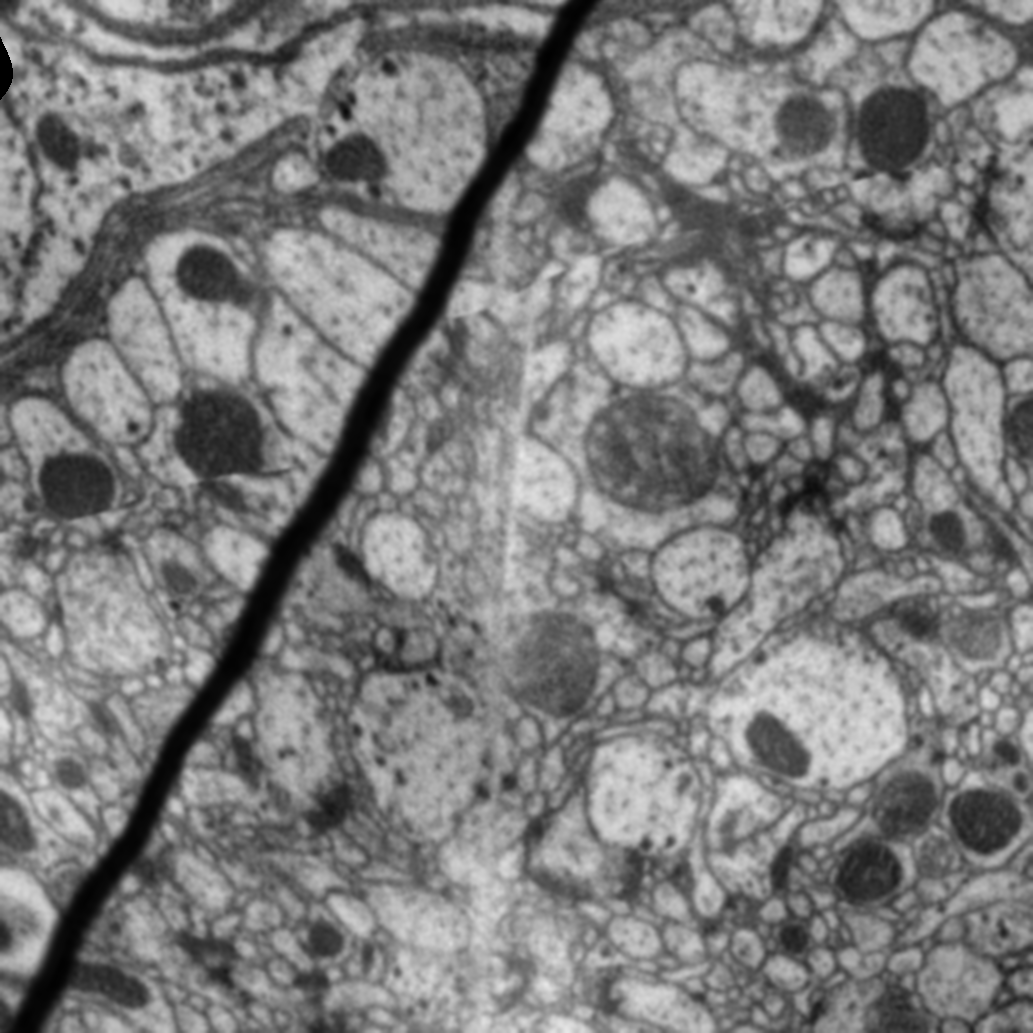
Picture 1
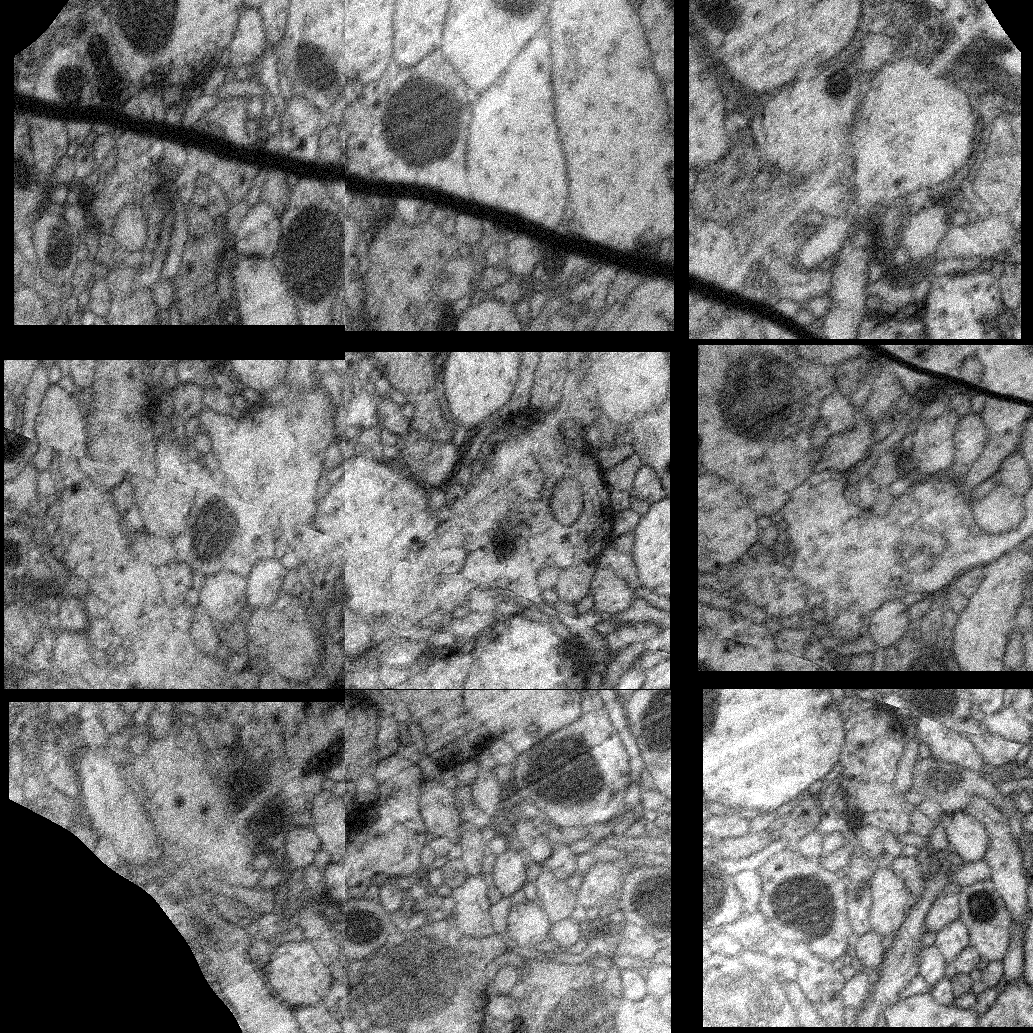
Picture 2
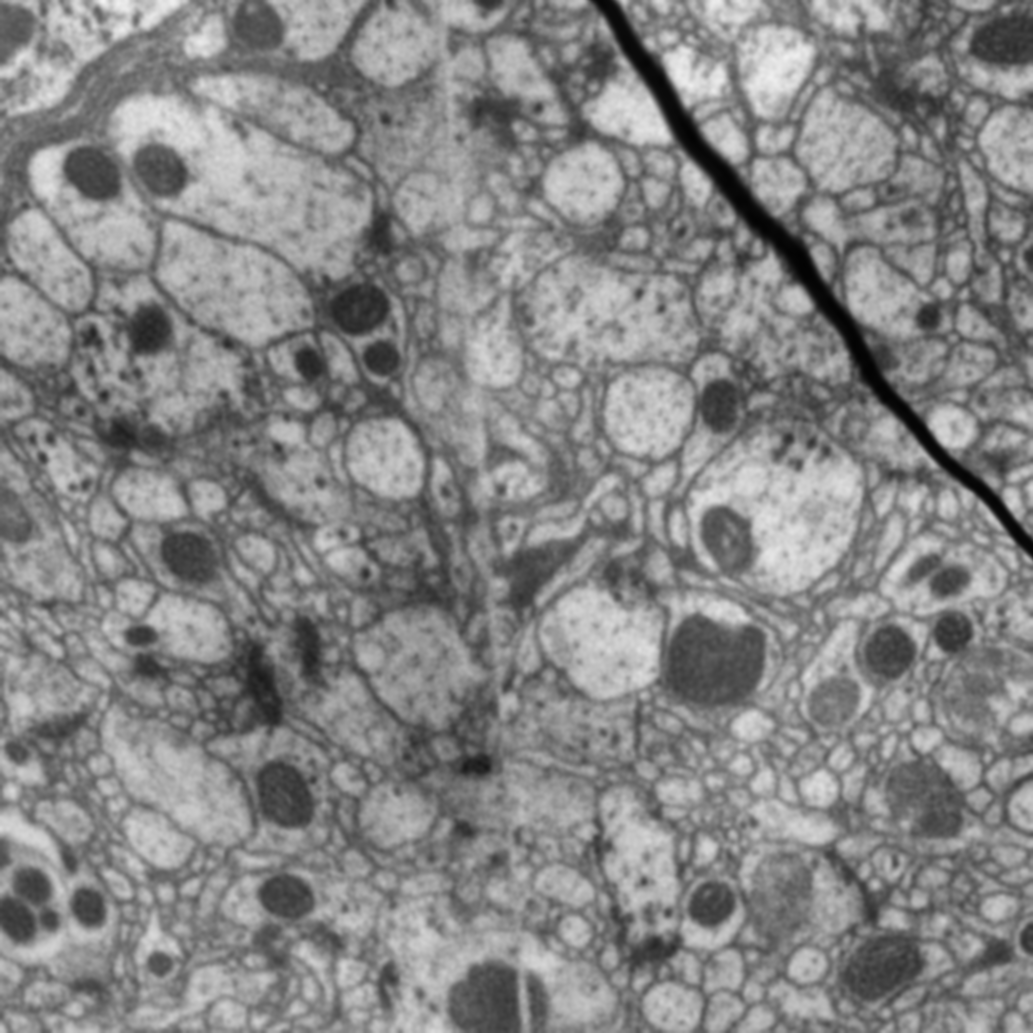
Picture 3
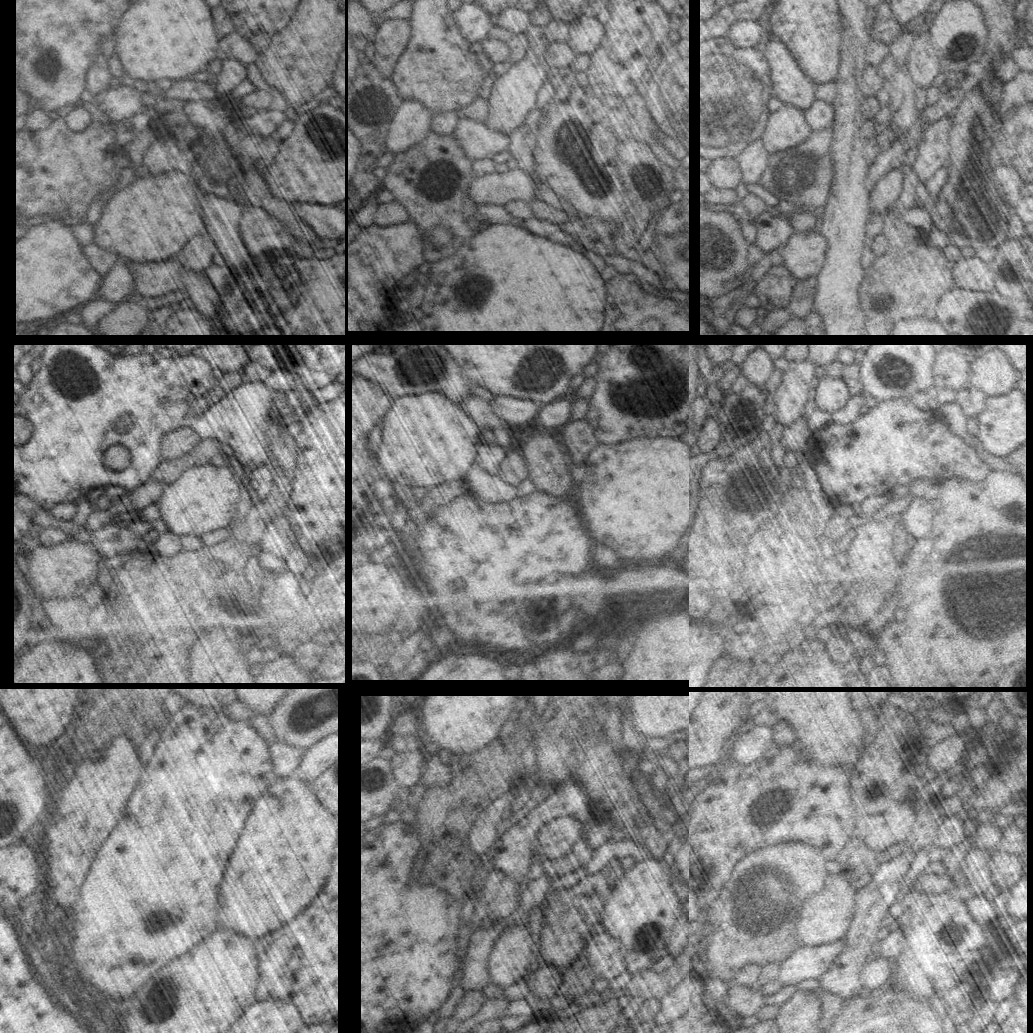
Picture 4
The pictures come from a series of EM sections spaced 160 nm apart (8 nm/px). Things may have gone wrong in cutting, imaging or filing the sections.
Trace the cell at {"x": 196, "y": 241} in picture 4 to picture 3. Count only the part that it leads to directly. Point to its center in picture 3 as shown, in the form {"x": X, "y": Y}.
{"x": 911, "y": 221}

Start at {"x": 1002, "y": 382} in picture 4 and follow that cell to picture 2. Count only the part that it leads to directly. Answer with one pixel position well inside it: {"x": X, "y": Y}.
{"x": 317, "y": 1025}

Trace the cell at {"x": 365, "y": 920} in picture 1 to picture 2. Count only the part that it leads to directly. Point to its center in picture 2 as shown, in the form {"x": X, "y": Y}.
{"x": 265, "y": 578}

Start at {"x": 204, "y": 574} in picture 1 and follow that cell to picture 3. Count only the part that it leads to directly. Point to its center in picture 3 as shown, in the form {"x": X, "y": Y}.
{"x": 104, "y": 522}

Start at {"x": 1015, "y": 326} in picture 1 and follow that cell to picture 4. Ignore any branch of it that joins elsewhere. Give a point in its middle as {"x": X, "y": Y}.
{"x": 151, "y": 219}

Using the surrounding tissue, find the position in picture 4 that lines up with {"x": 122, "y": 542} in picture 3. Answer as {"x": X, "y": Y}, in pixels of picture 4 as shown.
{"x": 548, "y": 969}

